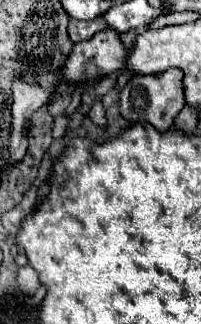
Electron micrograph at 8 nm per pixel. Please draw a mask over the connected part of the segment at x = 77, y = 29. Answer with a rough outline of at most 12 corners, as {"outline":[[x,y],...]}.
{"outline":[[103,18],[83,24],[71,20],[69,36],[73,42],[89,40],[95,32],[109,28]]}

